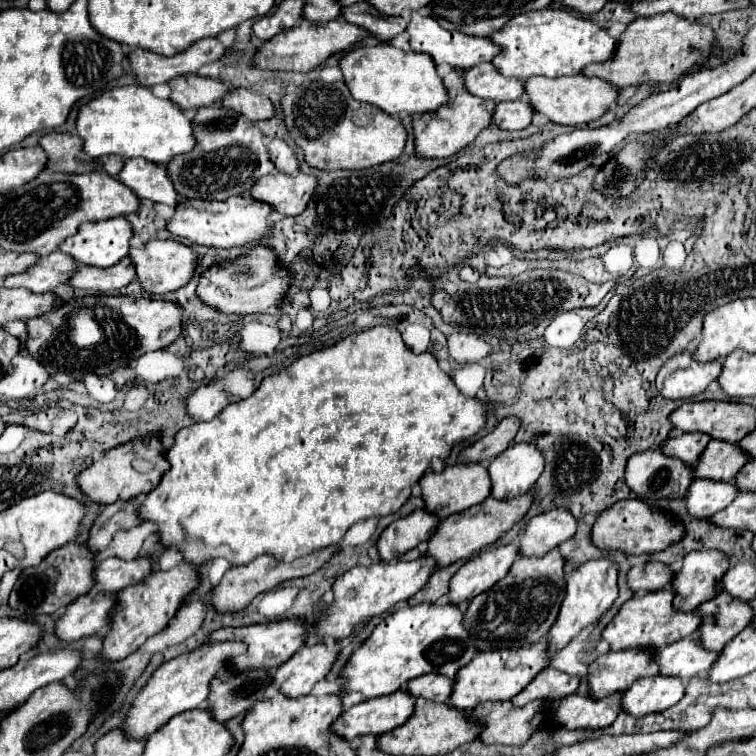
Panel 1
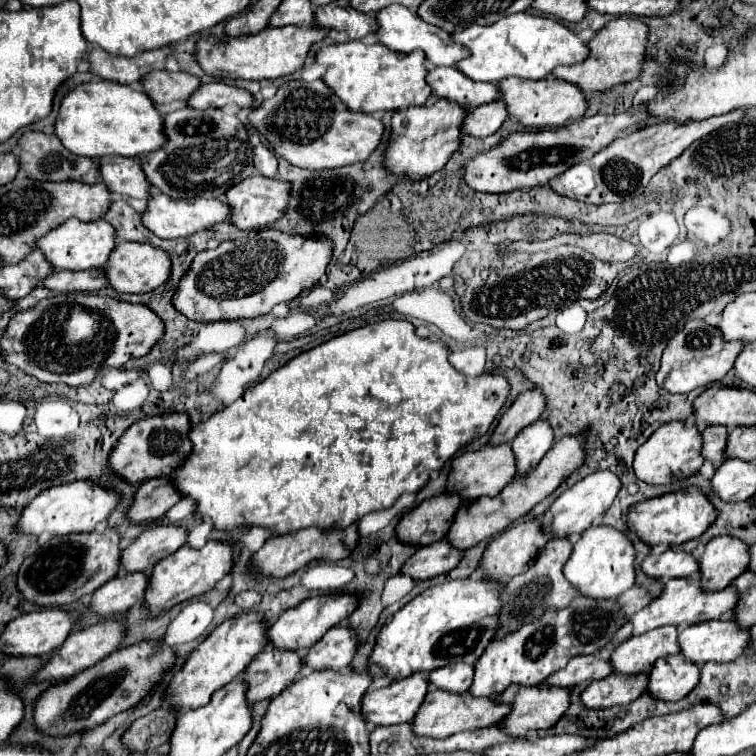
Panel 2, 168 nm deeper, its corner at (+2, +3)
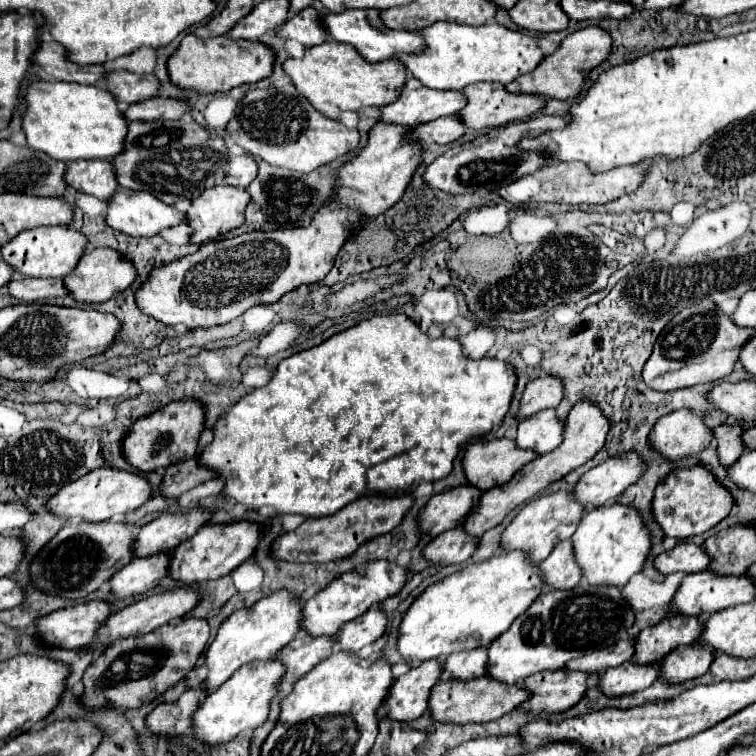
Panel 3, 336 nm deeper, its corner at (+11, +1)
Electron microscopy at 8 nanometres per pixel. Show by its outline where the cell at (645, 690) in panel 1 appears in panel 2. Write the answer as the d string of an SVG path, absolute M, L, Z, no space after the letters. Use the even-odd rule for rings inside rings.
M675 654L655 662L649 674L647 692L653 694L653 698L657 700L677 702L685 698L697 682L699 668L693 662L687 662L681 654Z

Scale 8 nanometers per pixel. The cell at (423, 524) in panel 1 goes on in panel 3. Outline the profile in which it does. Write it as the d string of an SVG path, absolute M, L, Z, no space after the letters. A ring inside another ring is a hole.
M464 484L432 496L432 500L426 504L426 508L418 516L418 524L422 532L438 536L446 530L462 526L464 520L470 516L472 508L476 506L476 494L480 500L482 490L478 490L476 486Z

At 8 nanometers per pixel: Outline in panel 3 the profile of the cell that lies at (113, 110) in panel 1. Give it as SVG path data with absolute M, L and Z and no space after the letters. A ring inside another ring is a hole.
M36 80L28 86L26 110L22 114L22 130L26 134L26 146L44 152L56 160L110 160L124 150L126 120L122 118L120 106L114 96L100 86L82 86L70 82L44 82ZM74 154L74 156L68 156ZM86 154L108 154L108 156L86 156Z

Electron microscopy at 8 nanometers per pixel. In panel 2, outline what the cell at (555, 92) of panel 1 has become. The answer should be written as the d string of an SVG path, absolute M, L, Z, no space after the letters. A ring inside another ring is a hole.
M503 78L499 82L503 100L507 104L507 110L511 116L519 118L525 126L537 126L537 128L557 128L567 124L569 120L583 118L587 112L587 98L579 86L573 86L573 82L563 82L559 78L547 78L547 80L523 80L523 78Z

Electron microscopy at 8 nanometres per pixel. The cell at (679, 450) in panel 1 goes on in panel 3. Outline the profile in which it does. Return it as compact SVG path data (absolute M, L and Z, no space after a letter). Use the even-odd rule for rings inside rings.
M724 424L714 428L714 436L718 438L718 452L720 452L720 462L724 466L732 466L742 452L746 450L742 442L742 432L744 428L740 424Z

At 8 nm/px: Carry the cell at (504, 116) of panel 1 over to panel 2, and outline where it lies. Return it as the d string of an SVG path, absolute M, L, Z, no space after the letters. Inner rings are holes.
M495 100L485 106L469 110L463 122L463 132L477 138L489 136L489 134L495 134L507 120L509 120L509 112L505 110L505 102Z

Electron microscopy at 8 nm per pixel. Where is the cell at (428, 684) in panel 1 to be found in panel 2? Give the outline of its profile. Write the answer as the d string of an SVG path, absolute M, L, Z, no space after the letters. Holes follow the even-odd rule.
M453 664L441 670L429 672L429 684L433 688L439 688L451 694L467 692L471 680L473 680L473 666L469 664Z

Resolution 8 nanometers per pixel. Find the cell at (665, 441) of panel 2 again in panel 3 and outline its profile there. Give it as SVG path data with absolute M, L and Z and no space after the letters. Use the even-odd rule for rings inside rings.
M680 408L668 416L662 416L658 422L656 422L656 428L650 432L650 442L656 450L660 450L664 456L668 456L670 460L678 460L678 458L684 458L684 456L692 456L696 452L702 452L710 446L712 442L712 428L706 426L704 422L704 416L700 414L694 414L692 410L688 408Z

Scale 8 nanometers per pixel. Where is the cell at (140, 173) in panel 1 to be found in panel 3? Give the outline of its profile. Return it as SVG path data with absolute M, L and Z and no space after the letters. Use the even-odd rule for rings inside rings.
M74 160L66 164L64 180L68 186L96 196L100 200L110 200L112 192L116 192L118 182L114 176L114 168L108 160Z

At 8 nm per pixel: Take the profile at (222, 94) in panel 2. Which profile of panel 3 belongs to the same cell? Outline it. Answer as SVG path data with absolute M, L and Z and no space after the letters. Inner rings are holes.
M152 98L152 100L144 100L128 106L122 112L122 116L126 118L126 122L132 122L132 120L152 122L152 120L178 120L186 112L190 112L190 106L184 100Z

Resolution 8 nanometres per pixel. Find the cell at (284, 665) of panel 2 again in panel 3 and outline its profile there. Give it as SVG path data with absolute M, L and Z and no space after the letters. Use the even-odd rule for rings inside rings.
M300 632L286 648L280 652L282 664L286 664L286 676L284 682L296 682L304 674L308 674L318 662L328 658L334 648L332 636L306 636L306 632Z

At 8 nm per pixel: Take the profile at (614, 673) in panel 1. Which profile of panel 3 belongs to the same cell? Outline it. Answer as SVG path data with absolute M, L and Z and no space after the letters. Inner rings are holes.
M666 616L654 626L648 626L636 638L636 654L632 658L634 664L652 664L658 662L660 656L672 652L680 644L692 644L700 636L700 618L696 616Z

